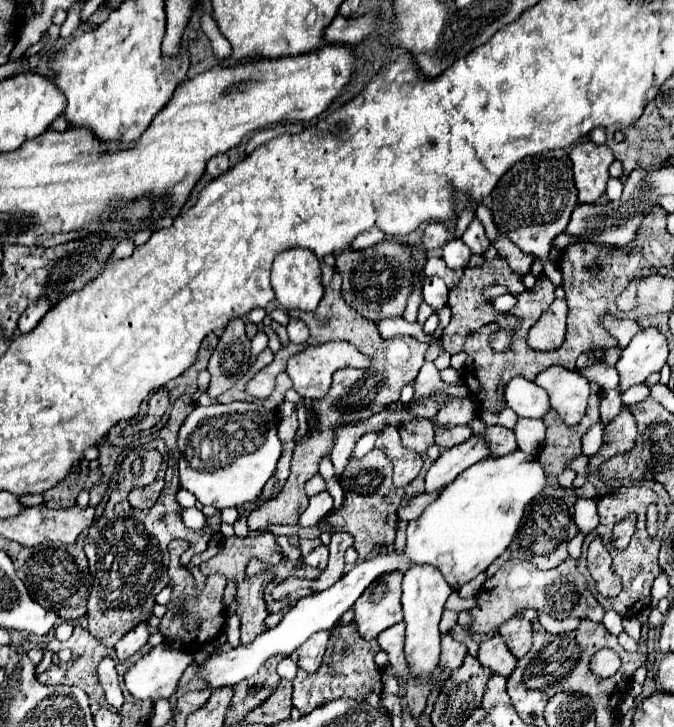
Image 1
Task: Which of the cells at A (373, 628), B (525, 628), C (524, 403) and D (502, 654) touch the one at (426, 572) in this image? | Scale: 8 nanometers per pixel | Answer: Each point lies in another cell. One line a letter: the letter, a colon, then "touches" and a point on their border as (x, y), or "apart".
A: touches (400, 598)
B: apart
C: apart
D: apart

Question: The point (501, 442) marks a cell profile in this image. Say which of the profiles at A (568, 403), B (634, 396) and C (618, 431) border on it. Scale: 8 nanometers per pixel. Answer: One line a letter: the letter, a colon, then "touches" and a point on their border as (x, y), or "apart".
A: apart
B: apart
C: apart

